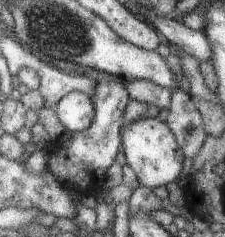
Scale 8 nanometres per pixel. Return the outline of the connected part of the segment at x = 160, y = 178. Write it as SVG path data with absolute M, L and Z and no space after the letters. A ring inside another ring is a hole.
M142 117L120 127L120 142L126 164L133 169L141 186L154 187L175 181L184 155L177 147L169 126L158 118Z

